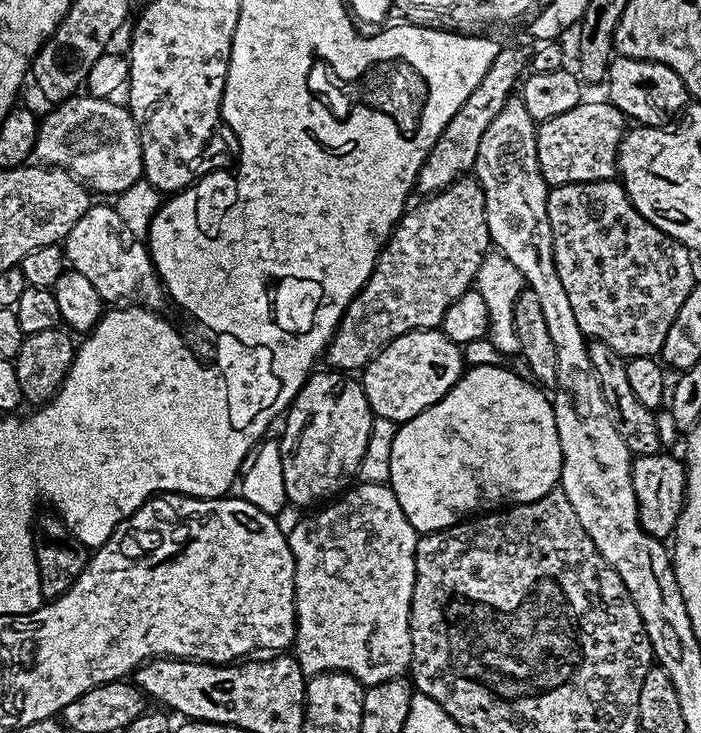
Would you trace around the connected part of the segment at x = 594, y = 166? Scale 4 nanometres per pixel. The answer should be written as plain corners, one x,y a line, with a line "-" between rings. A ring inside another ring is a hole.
585,99
574,110
558,114
537,127
538,166
549,184
581,184
595,180
611,180
618,172
618,153
624,141
626,117
607,99

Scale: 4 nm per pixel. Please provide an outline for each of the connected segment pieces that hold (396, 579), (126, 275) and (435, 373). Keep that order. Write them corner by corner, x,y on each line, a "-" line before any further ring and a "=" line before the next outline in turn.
357,483
349,487
339,498
325,503
313,516
305,515
297,522
294,532
287,536
292,557
296,560
296,638
294,655
304,671
305,677
317,676
323,672
345,672
362,685
381,684
387,680
401,679
412,666
412,643
410,642
410,610
414,594
414,578
416,577
416,542
418,534
414,526
402,514
402,506
398,506
398,498
387,483
=
93,203
92,207
74,222
74,230
62,242
63,255
73,269
82,274
98,290
104,302
135,302
149,310
159,309
162,285
148,254
148,245
126,227
126,222
118,218
111,203
=
425,330
423,332
407,332
391,340
382,351
362,369
362,383
366,402
372,408
373,417
403,422
422,414
434,402
438,402
452,387
460,381
466,371
461,345
456,344
440,330

